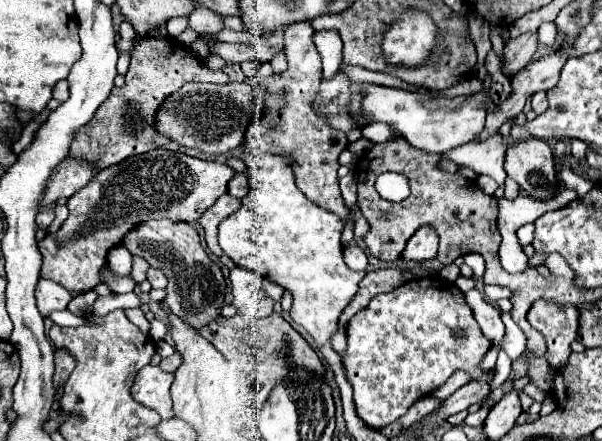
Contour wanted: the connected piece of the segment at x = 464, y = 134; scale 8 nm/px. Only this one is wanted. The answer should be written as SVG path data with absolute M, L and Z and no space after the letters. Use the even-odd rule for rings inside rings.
M488 73L483 83L480 94L474 96L456 96L456 98L444 98L444 100L420 100L418 96L412 96L412 92L404 92L400 88L386 88L378 84L356 84L356 88L366 90L366 96L362 100L362 114L366 116L366 122L386 122L388 126L396 128L414 148L444 154L450 152L462 144L472 142L482 130L486 120L486 110L482 108L484 102L490 102L488 92L491 83L491 75Z

